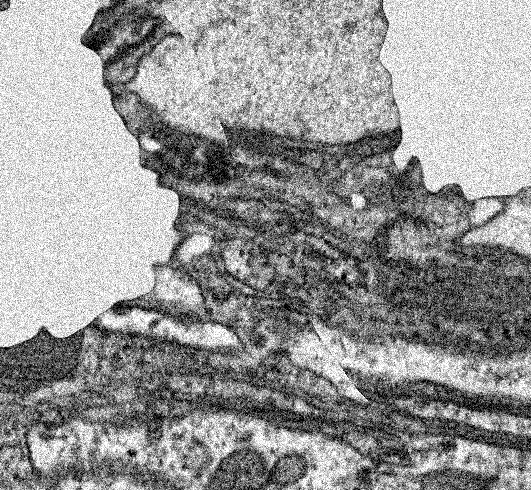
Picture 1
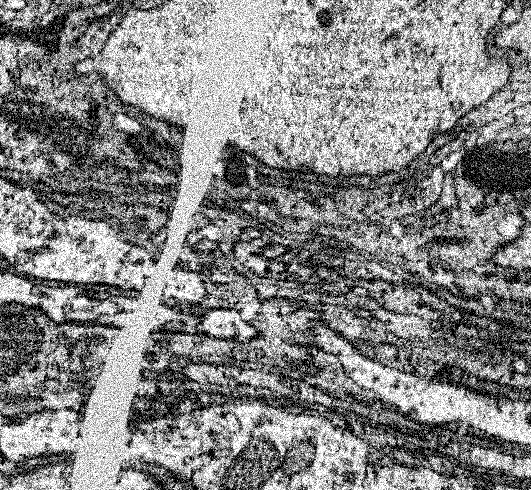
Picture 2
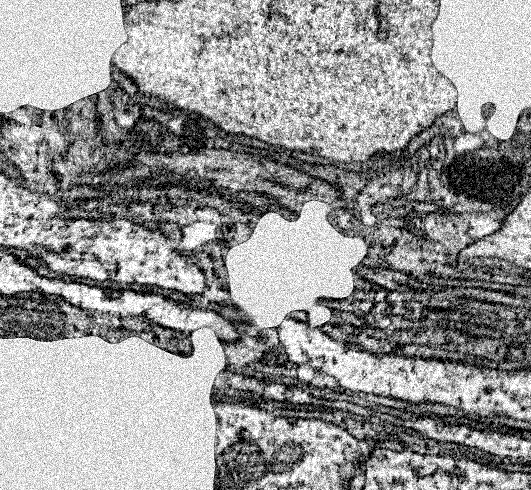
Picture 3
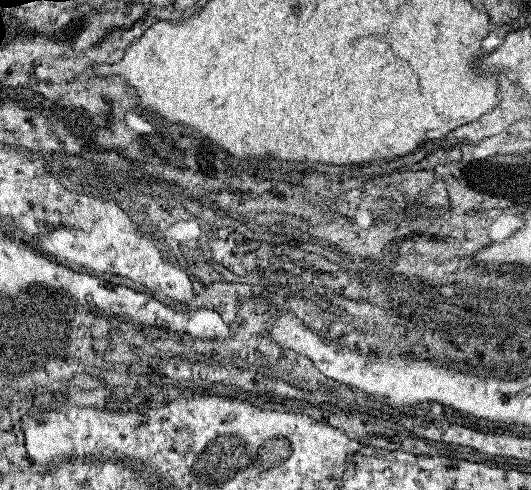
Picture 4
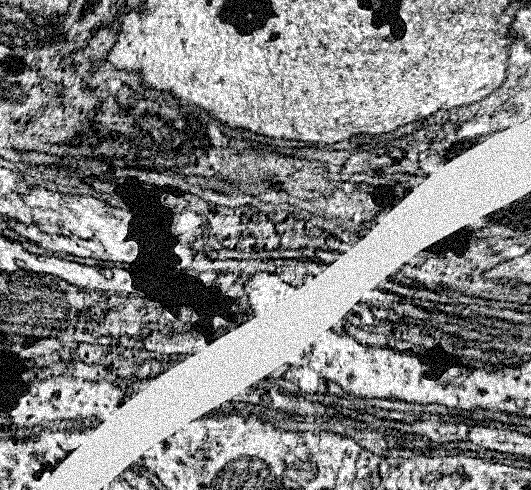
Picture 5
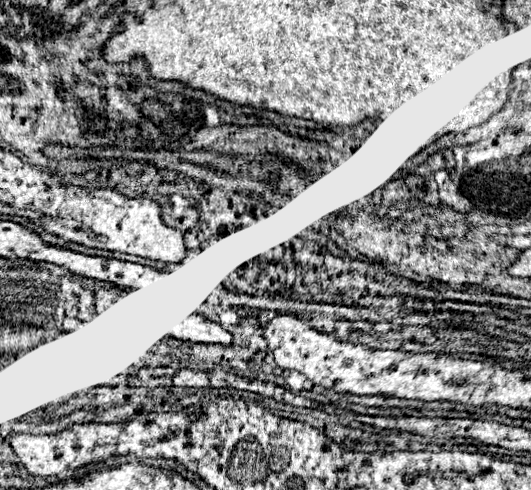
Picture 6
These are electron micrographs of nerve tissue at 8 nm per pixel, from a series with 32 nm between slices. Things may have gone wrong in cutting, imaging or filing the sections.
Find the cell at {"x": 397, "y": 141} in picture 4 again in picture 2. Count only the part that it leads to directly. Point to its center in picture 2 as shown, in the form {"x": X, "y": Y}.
{"x": 366, "y": 60}

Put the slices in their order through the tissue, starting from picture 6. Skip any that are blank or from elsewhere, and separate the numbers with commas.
6, 5, 3, 1, 4, 2

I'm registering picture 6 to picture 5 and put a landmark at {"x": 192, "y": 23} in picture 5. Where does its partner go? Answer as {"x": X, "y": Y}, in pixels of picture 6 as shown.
{"x": 202, "y": 18}

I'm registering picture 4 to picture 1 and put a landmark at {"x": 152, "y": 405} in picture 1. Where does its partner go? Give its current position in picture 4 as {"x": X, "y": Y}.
{"x": 142, "y": 388}

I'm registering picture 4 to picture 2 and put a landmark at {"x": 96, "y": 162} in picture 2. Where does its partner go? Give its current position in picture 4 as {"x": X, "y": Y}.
{"x": 105, "y": 150}

